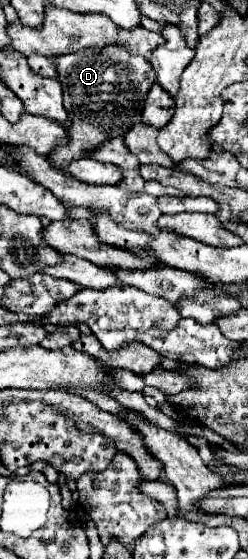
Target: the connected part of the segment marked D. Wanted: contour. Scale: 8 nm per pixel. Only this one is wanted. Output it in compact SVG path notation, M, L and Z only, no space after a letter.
M107 43L107 47L101 47L99 51L77 51L63 55L53 59L53 63L57 67L57 81L63 87L63 105L71 125L65 127L69 145L57 147L47 155L47 159L51 159L59 171L67 171L71 161L83 159L107 139L123 137L141 119L147 91L155 83L155 71L147 59L141 55L131 55L117 43Z

